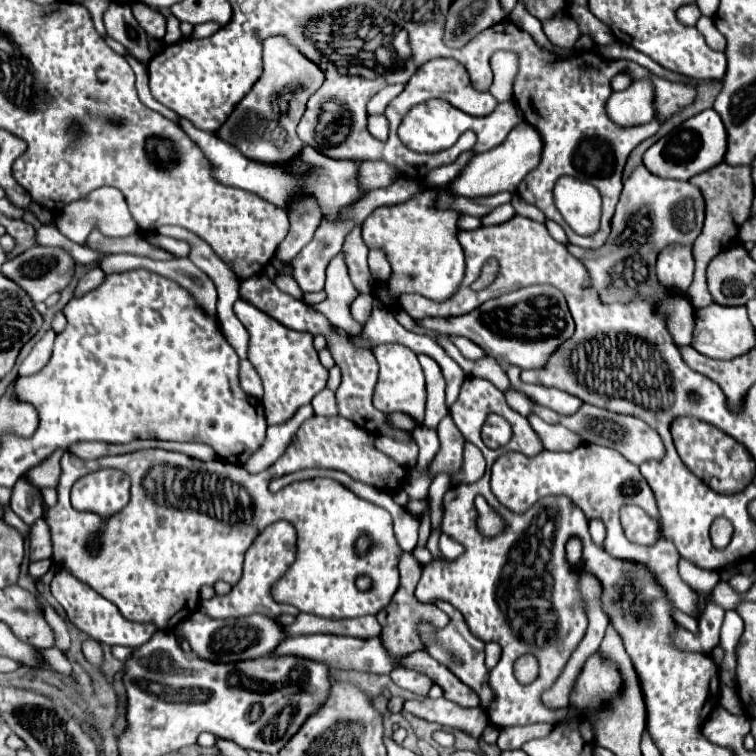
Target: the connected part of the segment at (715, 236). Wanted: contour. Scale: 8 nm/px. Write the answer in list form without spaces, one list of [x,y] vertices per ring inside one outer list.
[[[719,163],[713,169],[695,175],[691,179],[691,183],[695,183],[703,191],[703,197],[707,199],[705,227],[703,227],[703,233],[699,235],[699,239],[695,241],[695,263],[697,263],[695,279],[693,279],[691,287],[687,289],[687,299],[691,301],[691,305],[695,305],[695,309],[699,309],[699,307],[707,307],[713,303],[713,297],[707,291],[707,279],[705,279],[707,265],[721,249],[729,247],[735,241],[741,225],[751,217],[755,185],[751,179],[751,167],[727,165],[727,163]]]

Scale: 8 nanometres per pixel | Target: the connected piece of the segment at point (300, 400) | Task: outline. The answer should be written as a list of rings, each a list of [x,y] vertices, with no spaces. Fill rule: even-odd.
[[[237,299],[233,309],[237,319],[251,335],[249,361],[263,381],[263,407],[267,423],[285,423],[301,405],[311,403],[311,399],[327,383],[327,369],[319,363],[317,351],[313,349],[313,337],[283,327],[279,321],[271,319],[267,313],[259,311],[245,299]]]

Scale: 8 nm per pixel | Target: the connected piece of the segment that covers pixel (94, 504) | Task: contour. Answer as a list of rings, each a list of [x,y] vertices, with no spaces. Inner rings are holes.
[[[99,469],[83,475],[73,485],[71,503],[79,511],[95,511],[107,518],[129,503],[129,489],[131,479],[127,473],[119,469]]]

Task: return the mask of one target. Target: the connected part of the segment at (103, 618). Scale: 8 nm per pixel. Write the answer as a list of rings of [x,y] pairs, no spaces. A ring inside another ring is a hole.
[[[59,571],[55,573],[53,581],[51,581],[51,591],[55,595],[55,599],[63,605],[65,613],[67,613],[67,619],[79,627],[81,631],[85,631],[89,637],[97,639],[97,641],[103,641],[107,645],[125,645],[125,647],[141,647],[145,645],[159,629],[151,623],[133,623],[133,621],[127,621],[119,609],[109,603],[107,599],[103,599],[97,591],[93,591],[89,585],[77,581],[75,577],[71,577],[71,573],[67,571]]]

